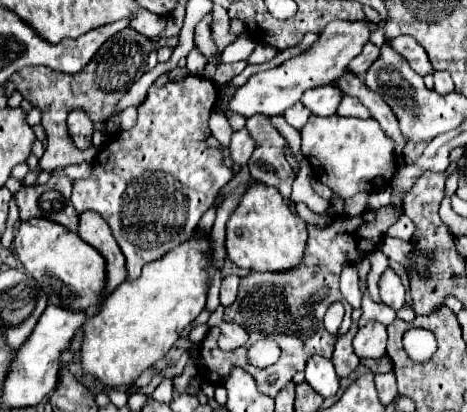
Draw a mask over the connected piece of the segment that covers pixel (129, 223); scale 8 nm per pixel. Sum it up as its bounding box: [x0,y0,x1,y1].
[71,74,233,282]

